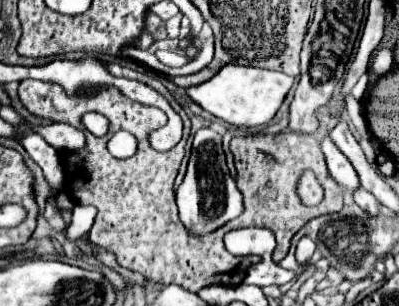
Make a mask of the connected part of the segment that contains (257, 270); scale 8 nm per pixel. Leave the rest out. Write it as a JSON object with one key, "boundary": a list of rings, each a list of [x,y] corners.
{"boundary":[[[263,258],[261,262],[249,267],[243,282],[259,287],[271,286],[271,284],[279,286],[279,284],[289,282],[291,278],[293,278],[291,270],[281,268],[279,264],[275,264],[269,258]]]}

